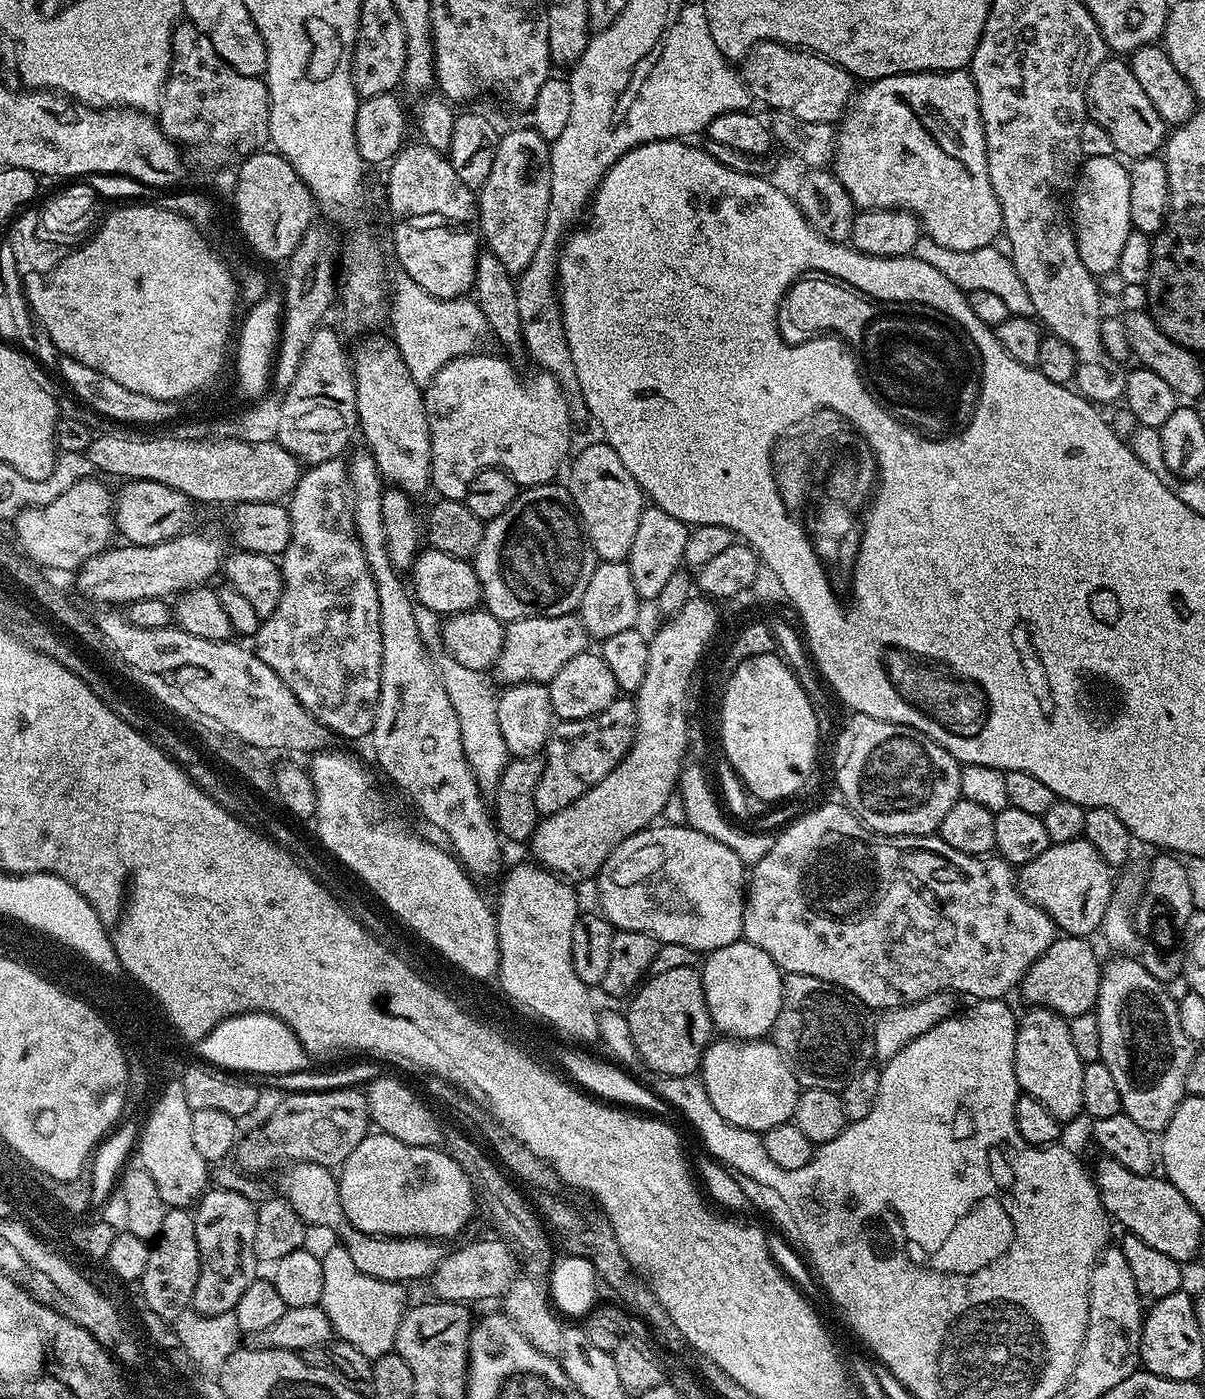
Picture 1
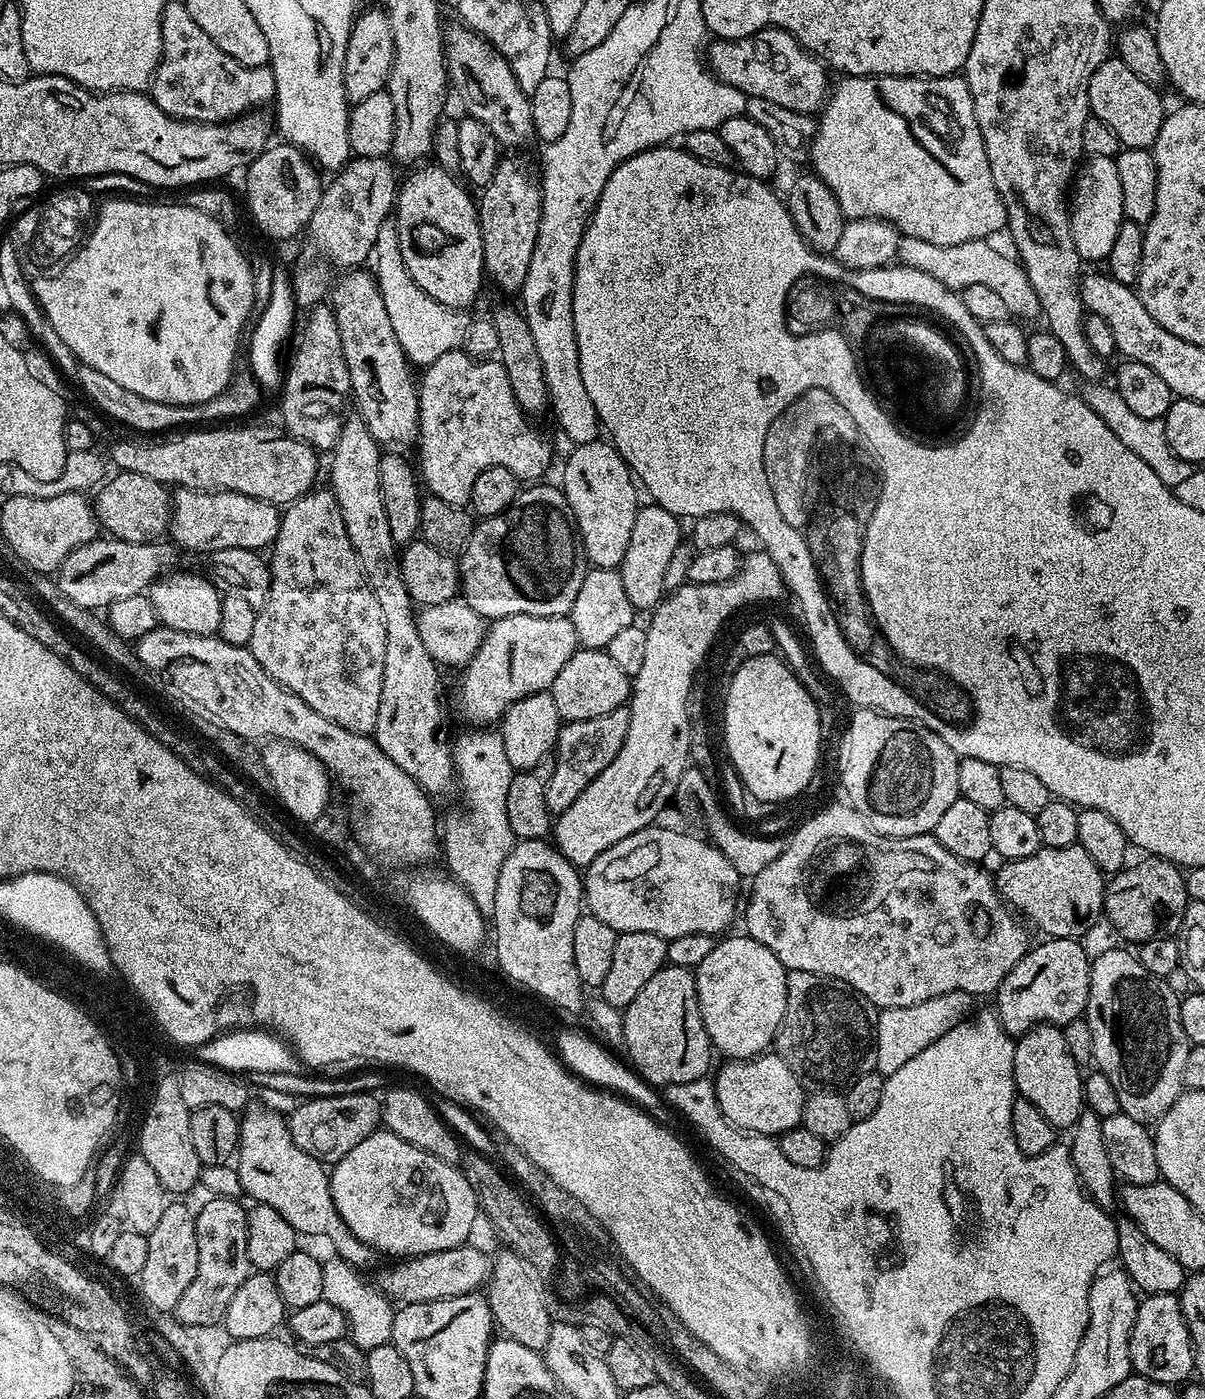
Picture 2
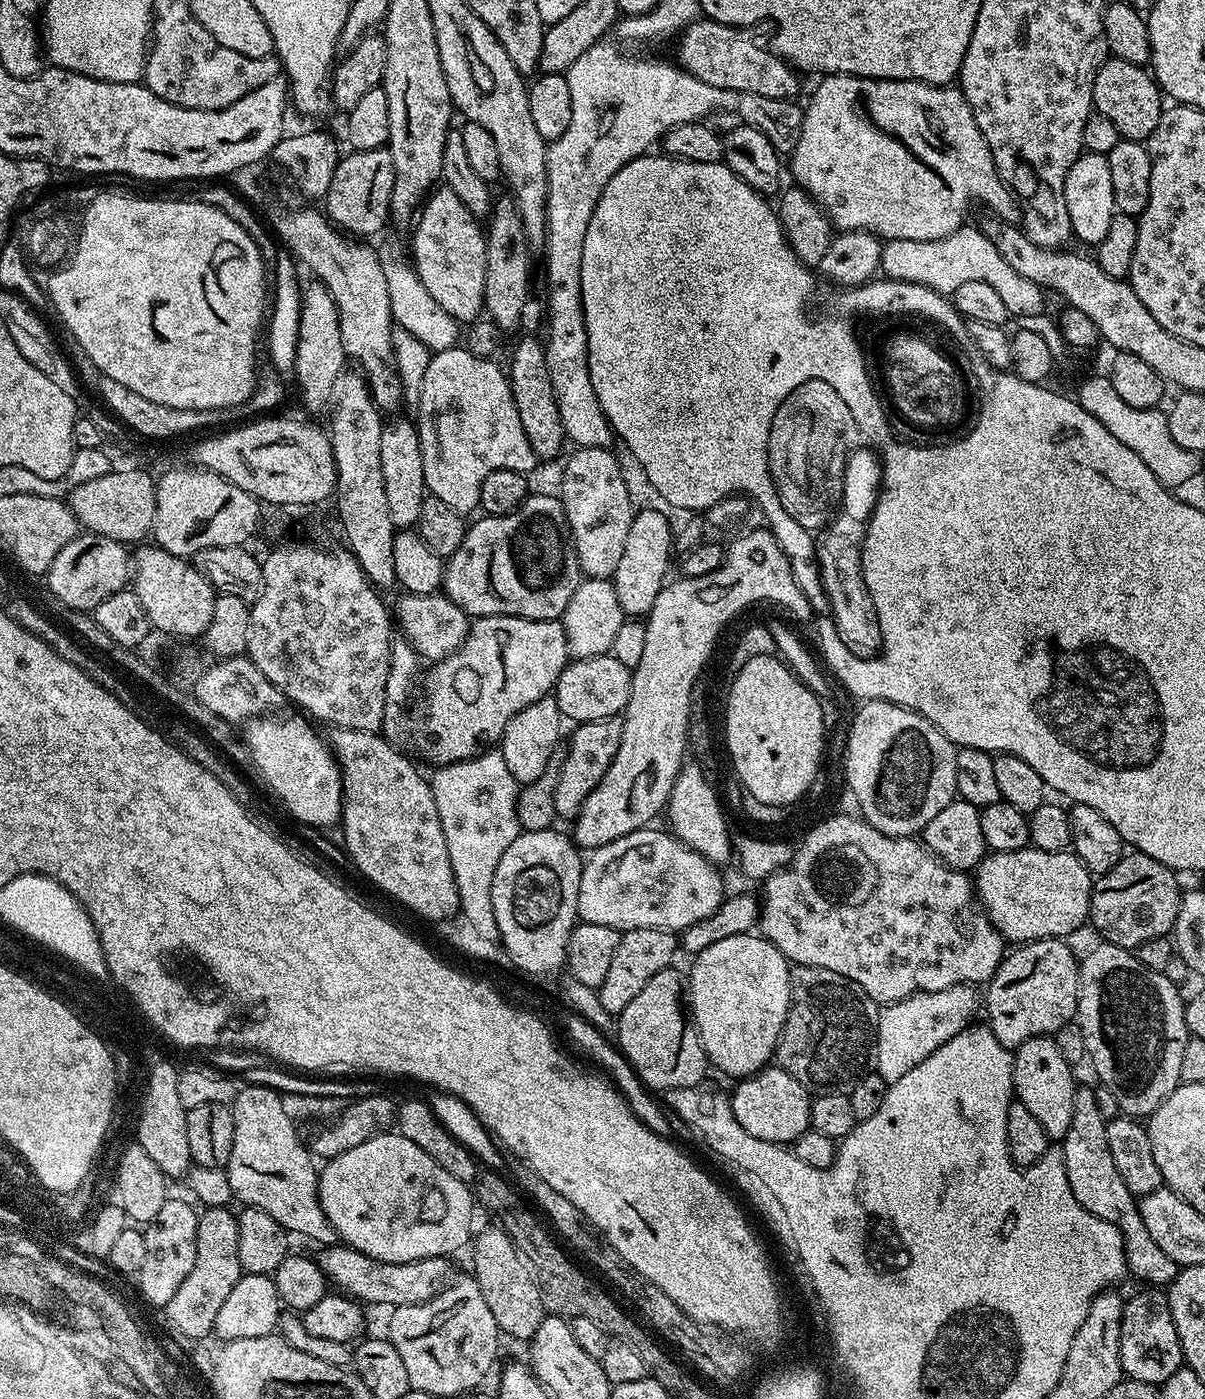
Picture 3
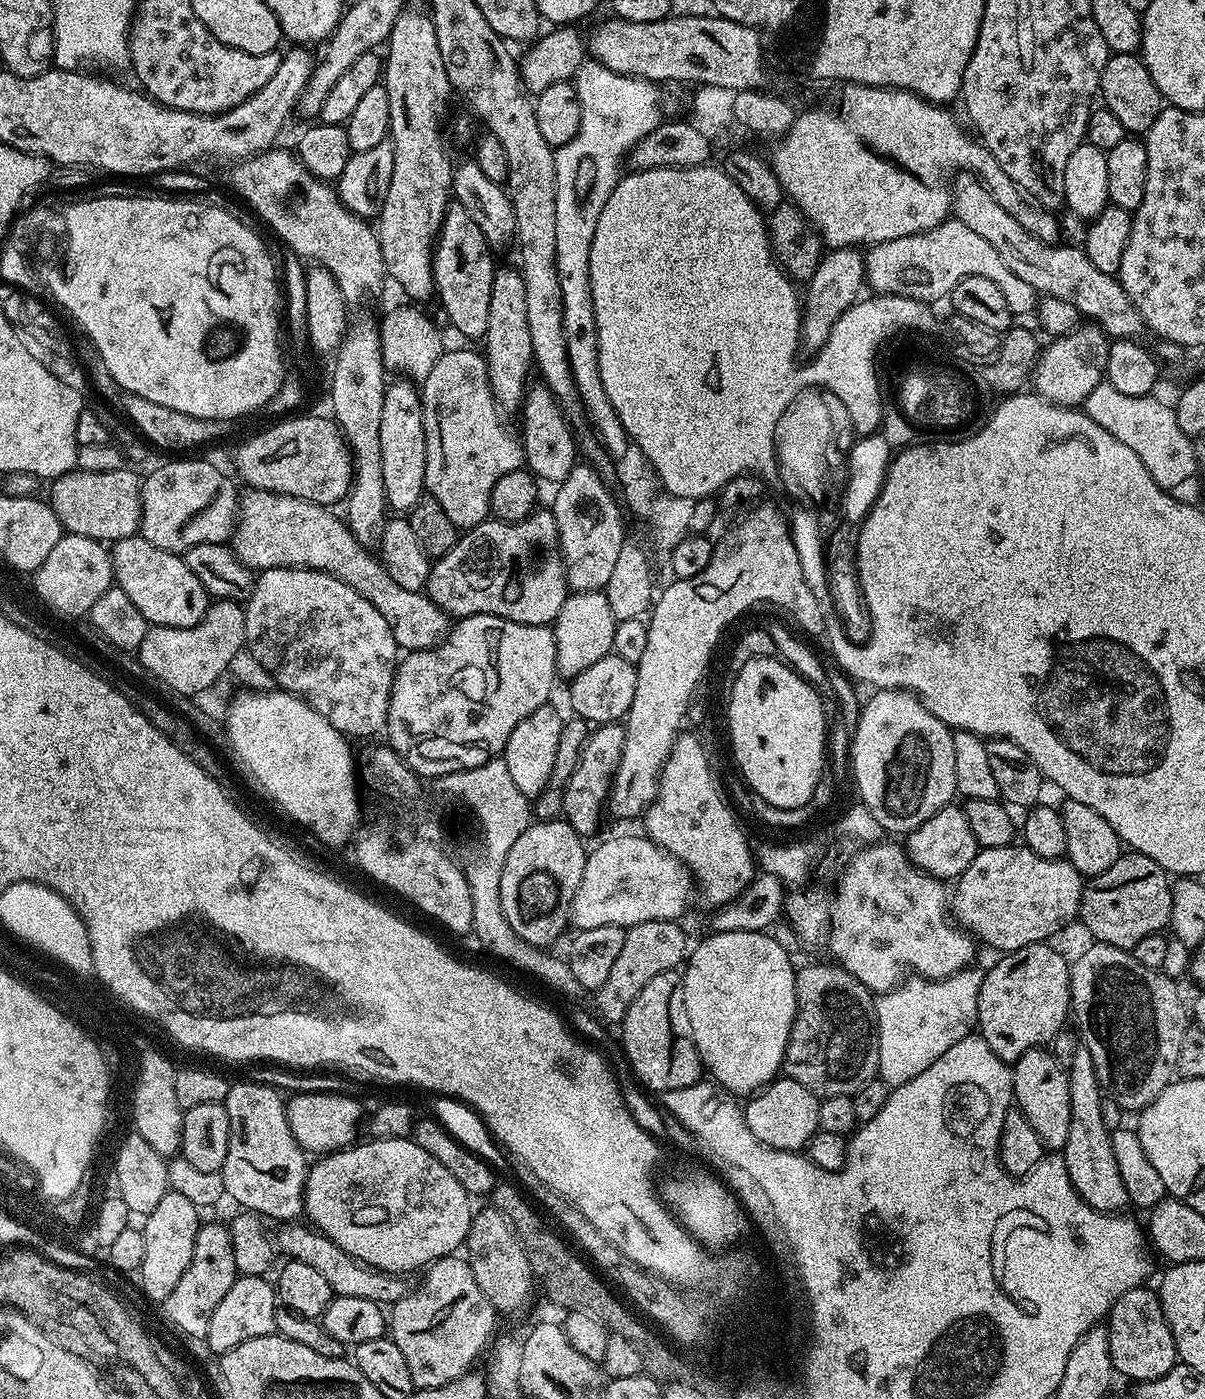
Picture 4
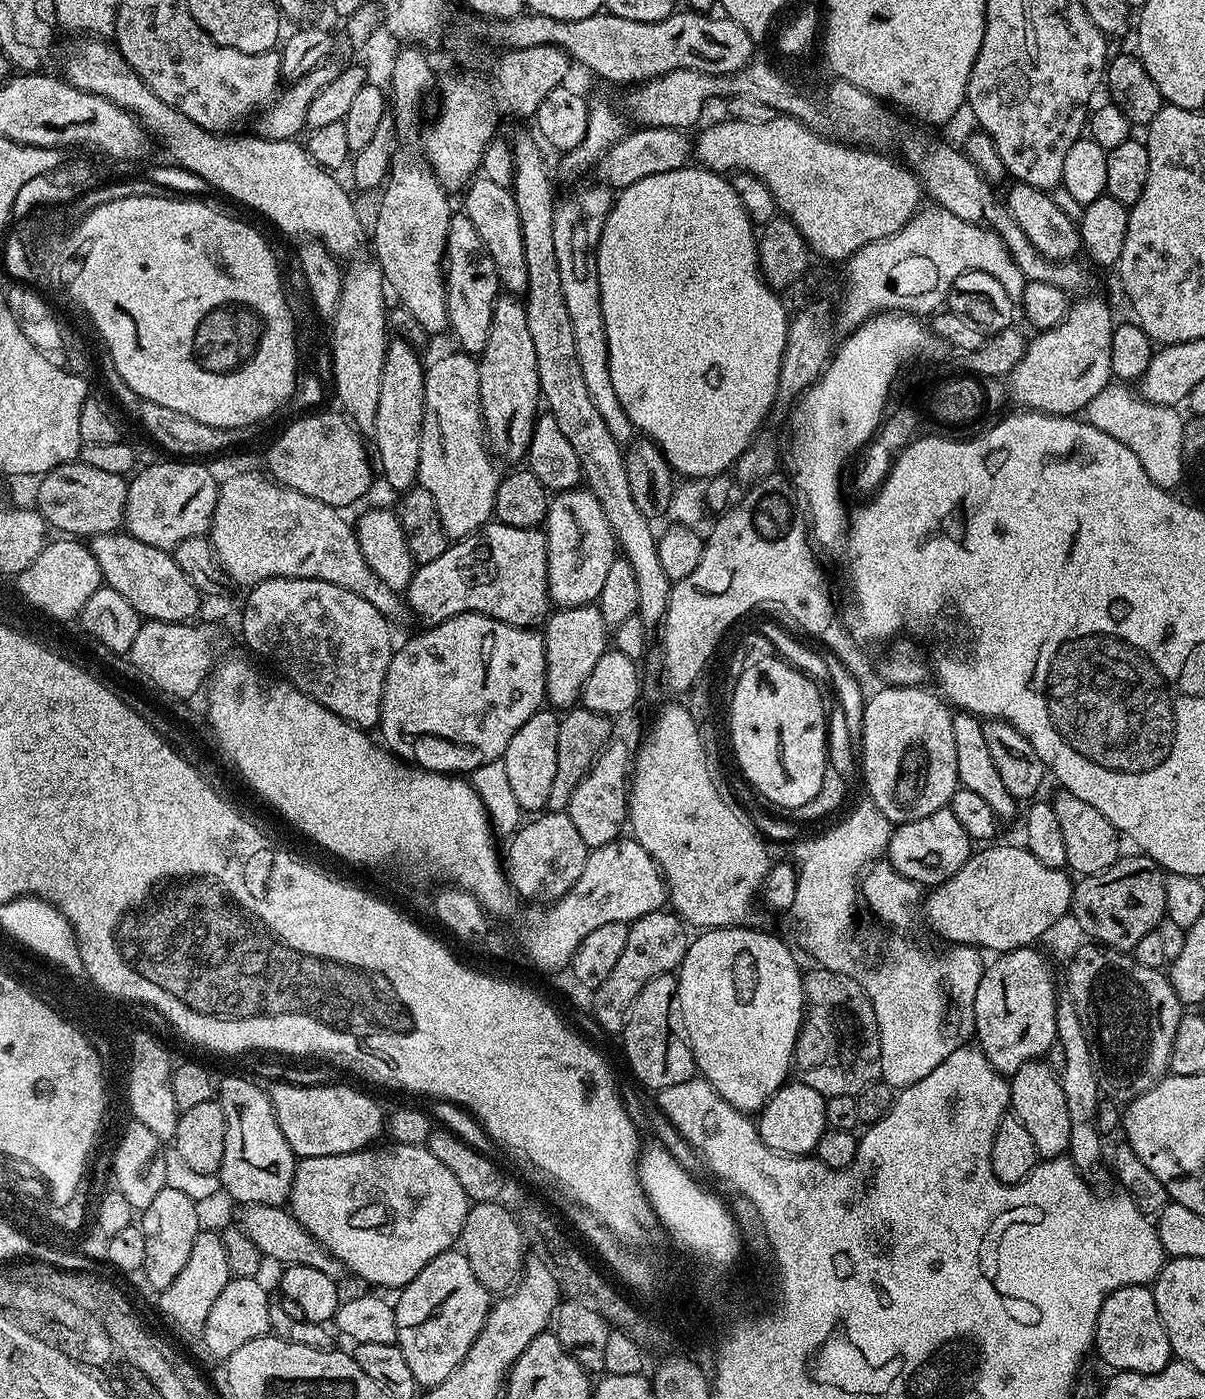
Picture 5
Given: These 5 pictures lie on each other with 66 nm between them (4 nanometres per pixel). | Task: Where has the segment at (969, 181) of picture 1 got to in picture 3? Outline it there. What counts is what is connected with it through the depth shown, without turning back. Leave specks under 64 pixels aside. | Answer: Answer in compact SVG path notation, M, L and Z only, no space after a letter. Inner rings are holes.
M828 74L823 77L824 81L817 86L804 108L804 122L800 137L796 143L796 149L790 153L790 176L804 191L810 193L833 225L840 232L872 232L879 236L881 241L889 240L913 240L914 242L926 242L946 238L954 234L959 228L965 227L968 211L972 203L977 200L989 208L995 219L1005 222L1016 222L1021 219L1017 197L1011 188L1005 184L994 166L994 158L990 154L990 146L986 138L978 130L978 122L974 122L974 114L968 103L964 101L964 93L956 86L937 86L935 84L923 84L921 80L871 80L865 76L842 76Z

